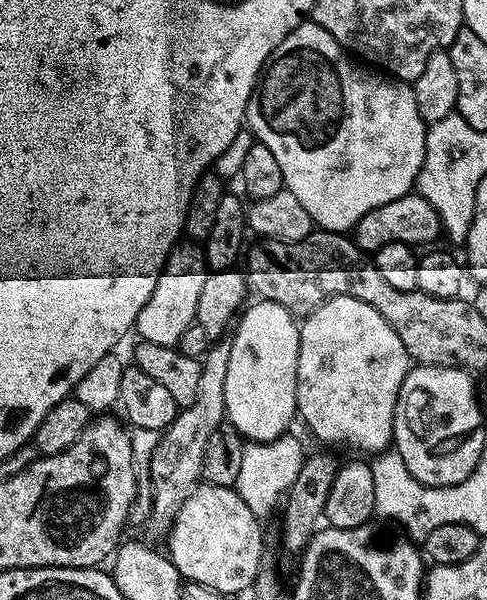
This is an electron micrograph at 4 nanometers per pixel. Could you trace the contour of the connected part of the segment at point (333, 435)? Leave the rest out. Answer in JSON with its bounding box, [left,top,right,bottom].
[297,296,411,454]

